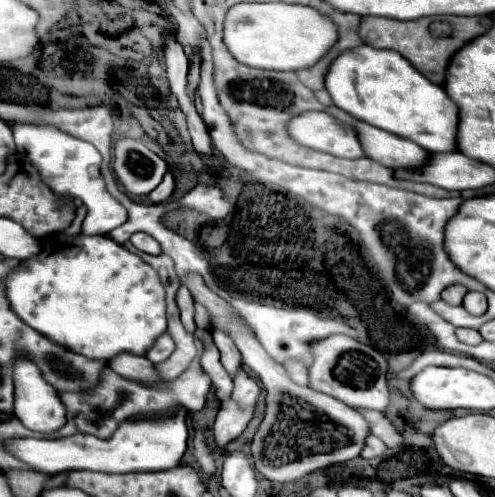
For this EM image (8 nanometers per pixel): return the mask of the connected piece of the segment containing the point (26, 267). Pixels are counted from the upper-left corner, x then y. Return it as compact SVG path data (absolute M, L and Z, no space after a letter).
M52 235L42 239L42 251L20 261L4 279L12 311L32 329L88 359L110 361L120 353L146 355L166 331L164 287L158 271L106 235Z

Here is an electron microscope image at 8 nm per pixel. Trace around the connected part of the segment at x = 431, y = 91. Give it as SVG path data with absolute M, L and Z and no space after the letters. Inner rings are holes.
M370 45L342 53L330 65L326 89L334 103L368 125L406 137L432 153L456 151L458 105L448 97L446 89L430 83L414 65L406 63L398 51L374 49Z

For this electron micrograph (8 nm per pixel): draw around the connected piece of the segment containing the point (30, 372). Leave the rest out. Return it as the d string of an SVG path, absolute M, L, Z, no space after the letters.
M18 363L14 367L14 411L13 415L21 422L38 433L54 433L66 423L66 409L58 395L54 395L54 387L38 375L38 367L34 363Z

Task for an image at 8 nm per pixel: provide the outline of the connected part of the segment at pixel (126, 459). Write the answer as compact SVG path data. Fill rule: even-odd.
M178 413L170 419L158 421L126 421L110 439L90 437L86 433L64 439L16 439L10 441L10 451L36 467L42 473L56 475L60 471L90 469L106 473L132 473L132 471L166 471L180 463L188 441L188 427L184 415Z

